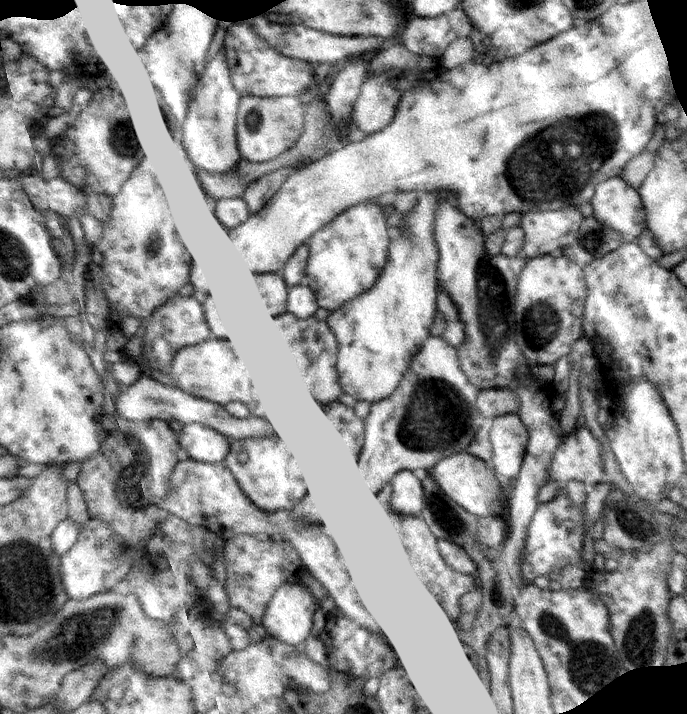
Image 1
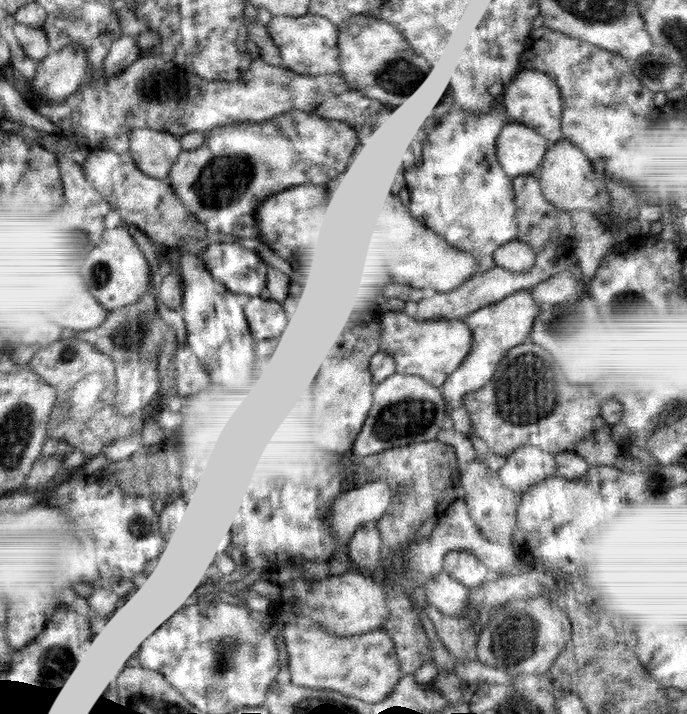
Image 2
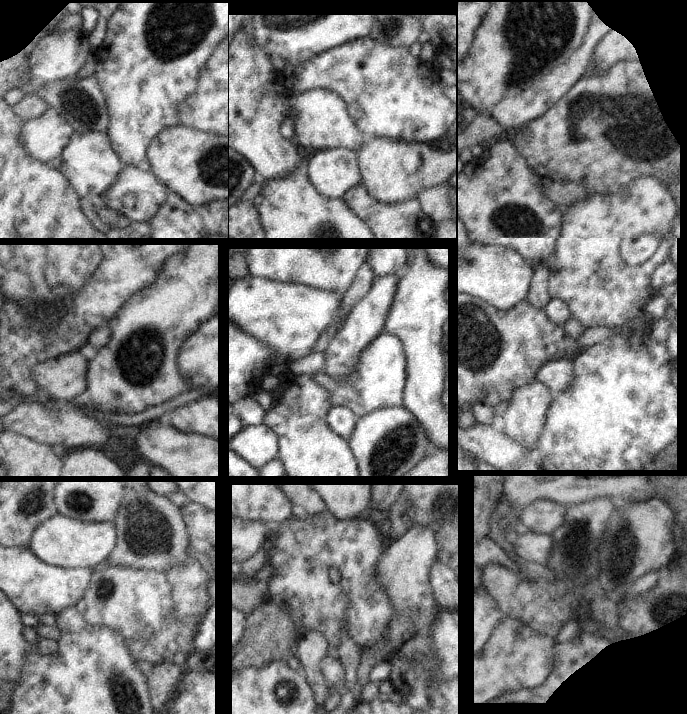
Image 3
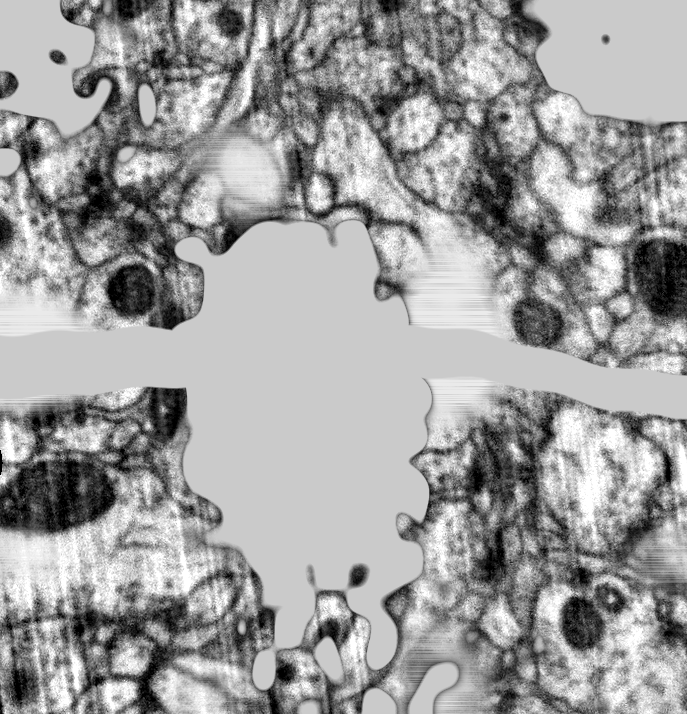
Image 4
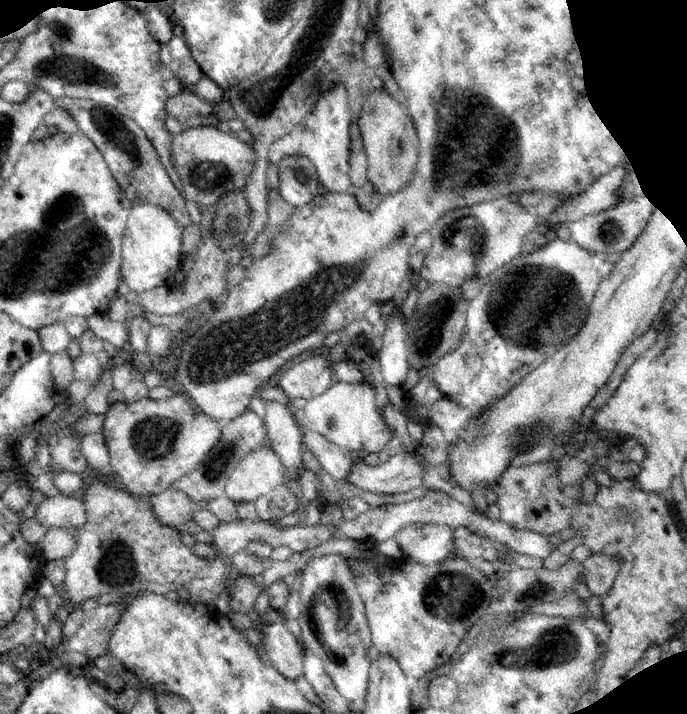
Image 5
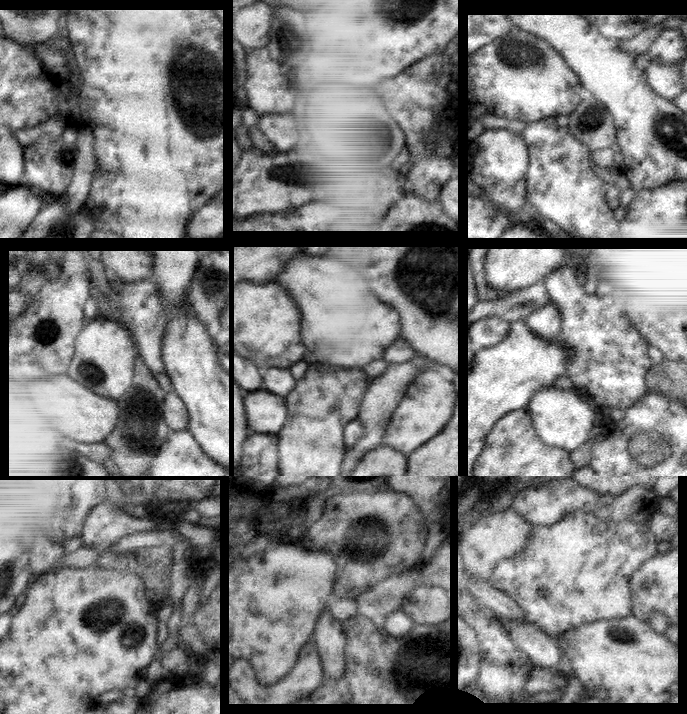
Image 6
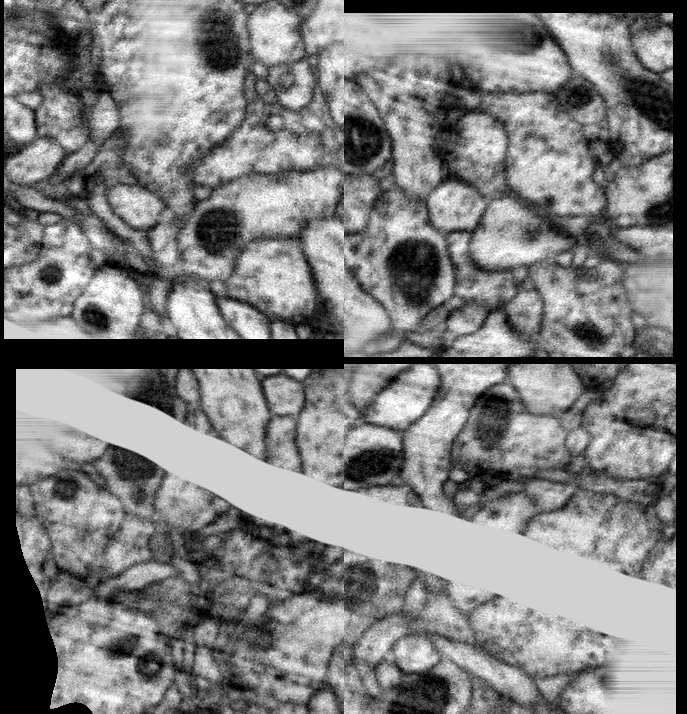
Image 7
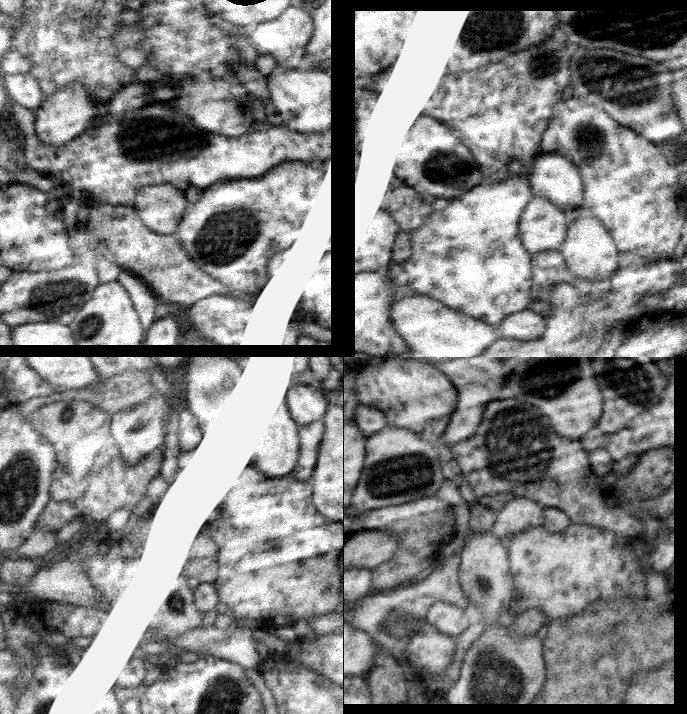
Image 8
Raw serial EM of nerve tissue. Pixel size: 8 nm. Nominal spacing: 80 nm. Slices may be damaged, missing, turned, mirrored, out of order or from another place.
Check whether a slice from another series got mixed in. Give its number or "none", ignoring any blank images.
5

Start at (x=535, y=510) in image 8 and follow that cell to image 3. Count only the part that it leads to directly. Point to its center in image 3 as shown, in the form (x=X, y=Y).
(x=525, y=416)

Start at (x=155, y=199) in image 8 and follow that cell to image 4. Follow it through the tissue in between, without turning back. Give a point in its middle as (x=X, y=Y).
(x=207, y=605)

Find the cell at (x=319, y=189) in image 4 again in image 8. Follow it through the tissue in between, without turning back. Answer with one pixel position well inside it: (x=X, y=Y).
(x=525, y=326)

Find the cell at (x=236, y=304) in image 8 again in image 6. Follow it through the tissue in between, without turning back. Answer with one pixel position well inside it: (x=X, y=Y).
(x=241, y=370)

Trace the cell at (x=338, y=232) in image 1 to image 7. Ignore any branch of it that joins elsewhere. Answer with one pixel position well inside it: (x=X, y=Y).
(x=274, y=279)

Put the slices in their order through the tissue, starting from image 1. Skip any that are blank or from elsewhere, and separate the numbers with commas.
1, 4, 6, 7, 3, 2, 8

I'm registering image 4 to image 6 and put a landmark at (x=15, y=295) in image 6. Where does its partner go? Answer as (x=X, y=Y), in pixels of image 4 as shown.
(x=248, y=700)

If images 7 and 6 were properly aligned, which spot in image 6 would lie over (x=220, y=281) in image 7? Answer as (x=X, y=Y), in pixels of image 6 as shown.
(x=217, y=334)

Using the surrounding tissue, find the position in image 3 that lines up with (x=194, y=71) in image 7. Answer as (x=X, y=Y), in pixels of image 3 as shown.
(x=45, y=231)

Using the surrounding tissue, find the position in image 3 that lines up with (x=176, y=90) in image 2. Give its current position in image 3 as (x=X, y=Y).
(x=53, y=309)

